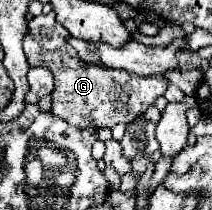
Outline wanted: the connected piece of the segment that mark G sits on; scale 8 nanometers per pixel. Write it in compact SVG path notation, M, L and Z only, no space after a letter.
M29 32L23 38L23 48L29 66L43 66L53 72L55 88L51 94L51 112L73 124L75 128L113 128L115 124L129 124L137 116L141 116L159 96L163 96L167 88L165 76L143 78L127 74L125 70L107 68L103 64L87 64L69 44L53 52L41 50L39 44L29 36Z

